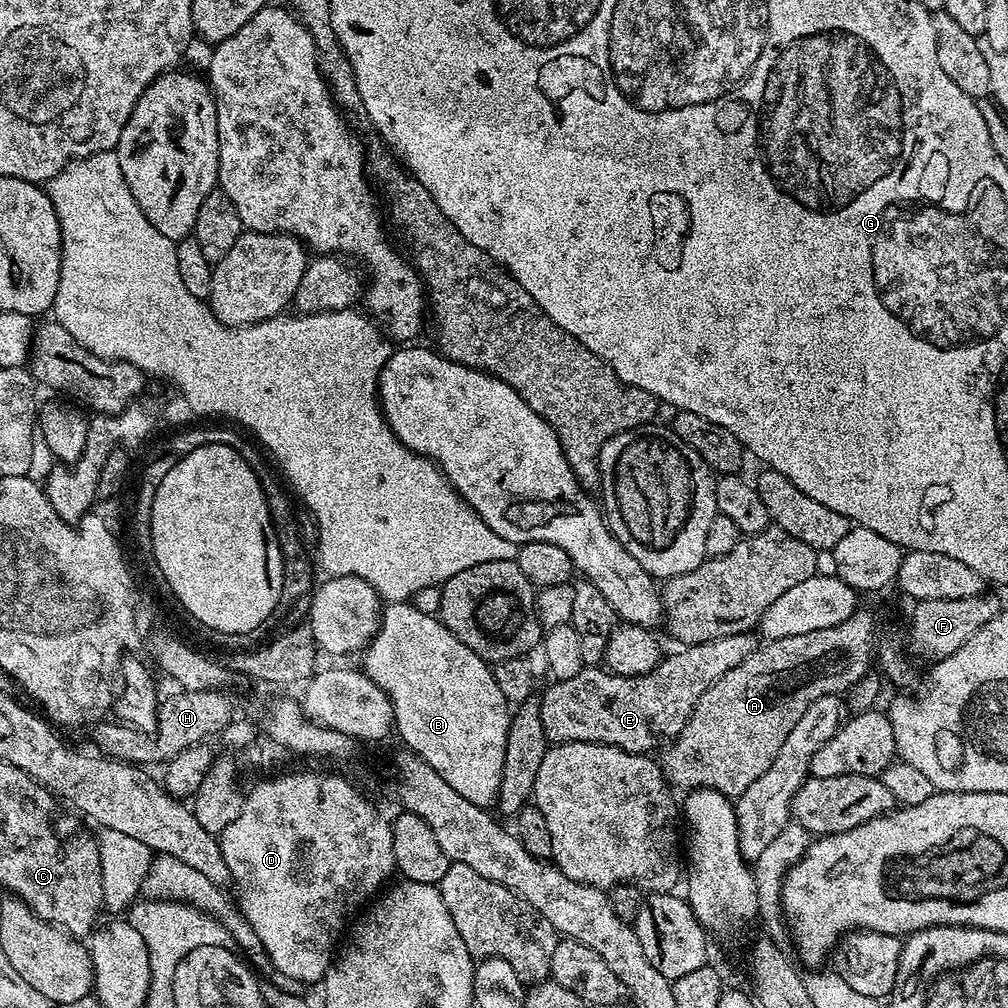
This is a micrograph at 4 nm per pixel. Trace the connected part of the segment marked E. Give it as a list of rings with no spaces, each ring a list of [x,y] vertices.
[[[748,632],[730,634],[726,638],[714,638],[710,642],[689,644],[681,647],[681,652],[672,652],[665,655],[650,670],[641,676],[616,676],[603,666],[586,666],[574,678],[566,678],[549,683],[549,688],[539,697],[541,706],[542,726],[545,727],[547,739],[562,744],[586,742],[587,744],[613,744],[615,748],[622,748],[627,752],[640,755],[652,752],[649,742],[657,743],[658,735],[675,738],[686,726],[698,698],[710,690],[710,686],[722,674],[734,670],[750,654],[756,651],[758,640]]]

